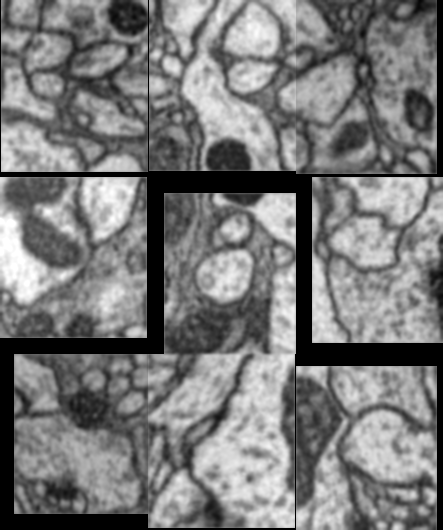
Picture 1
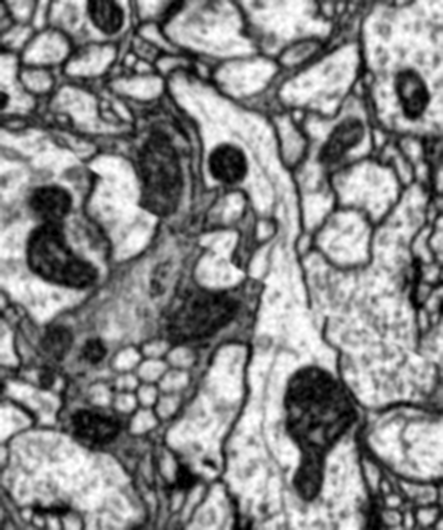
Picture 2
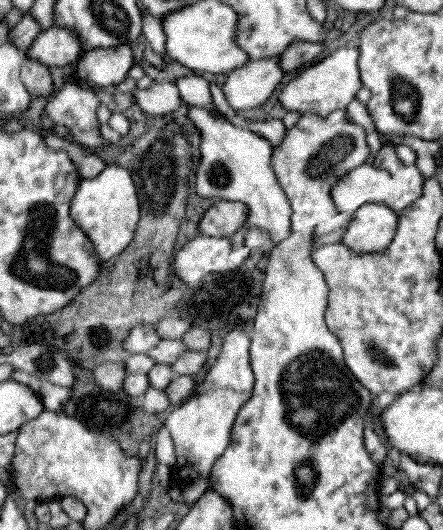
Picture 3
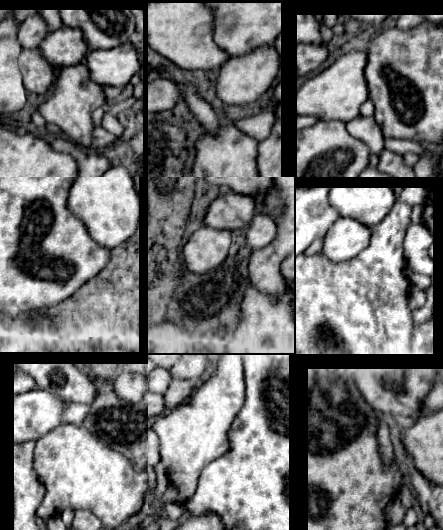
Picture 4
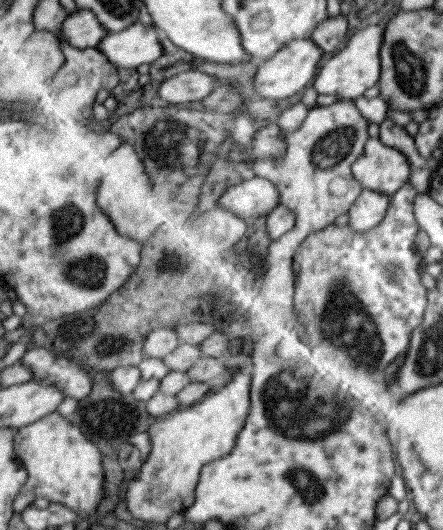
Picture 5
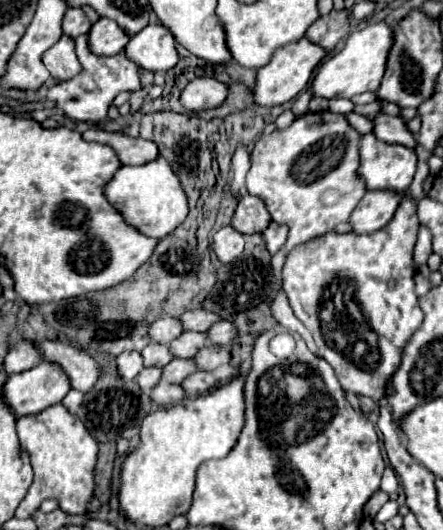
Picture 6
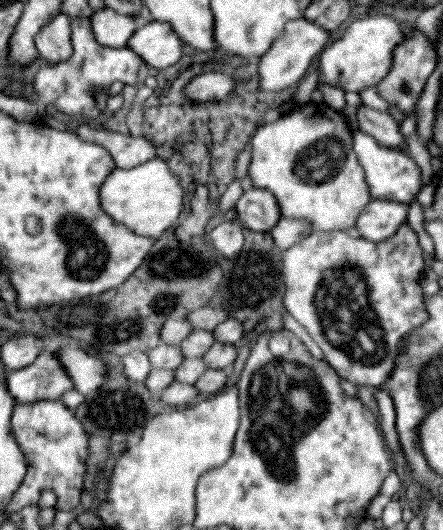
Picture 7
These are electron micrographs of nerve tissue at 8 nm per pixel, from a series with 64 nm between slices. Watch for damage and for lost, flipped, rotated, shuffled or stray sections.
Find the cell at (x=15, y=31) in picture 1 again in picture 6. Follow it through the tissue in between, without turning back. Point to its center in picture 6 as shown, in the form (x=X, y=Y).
(x=75, y=22)

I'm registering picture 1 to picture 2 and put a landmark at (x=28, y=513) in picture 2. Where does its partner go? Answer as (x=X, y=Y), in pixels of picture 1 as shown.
(x=44, y=489)

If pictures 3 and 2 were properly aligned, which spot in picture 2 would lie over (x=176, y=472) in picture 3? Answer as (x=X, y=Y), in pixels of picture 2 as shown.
(x=176, y=488)

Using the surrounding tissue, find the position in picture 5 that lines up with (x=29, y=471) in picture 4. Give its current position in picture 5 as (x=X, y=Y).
(x=4, y=462)

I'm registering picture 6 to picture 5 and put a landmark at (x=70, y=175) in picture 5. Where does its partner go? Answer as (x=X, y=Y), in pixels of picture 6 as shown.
(x=67, y=169)

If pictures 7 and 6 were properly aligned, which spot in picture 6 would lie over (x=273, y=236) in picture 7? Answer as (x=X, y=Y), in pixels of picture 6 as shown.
(x=270, y=238)

